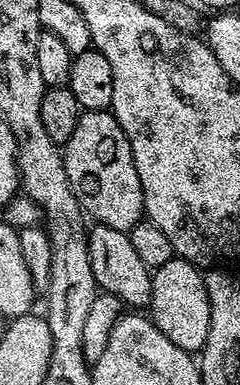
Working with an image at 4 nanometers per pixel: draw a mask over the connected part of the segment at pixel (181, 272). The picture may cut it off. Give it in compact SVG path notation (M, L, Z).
M173 258L166 266L152 272L152 303L150 319L153 324L182 350L196 354L203 349L210 330L210 298L206 294L204 272L189 260Z

